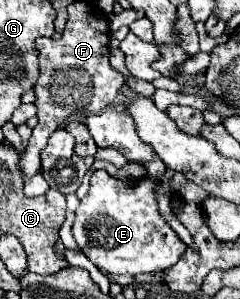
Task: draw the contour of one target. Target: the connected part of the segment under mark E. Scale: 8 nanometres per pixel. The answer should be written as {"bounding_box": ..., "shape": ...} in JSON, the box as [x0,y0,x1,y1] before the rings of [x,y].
{"bounding_box":[73,170,185,274],"shape":[[[95,170],[91,176],[91,186],[87,196],[81,198],[79,208],[75,210],[73,238],[77,240],[83,254],[99,268],[111,274],[139,274],[139,272],[155,272],[173,266],[181,254],[185,252],[185,244],[173,232],[173,228],[163,220],[157,210],[157,180],[153,176],[145,176],[141,180],[117,180],[109,176],[105,170]]]}

